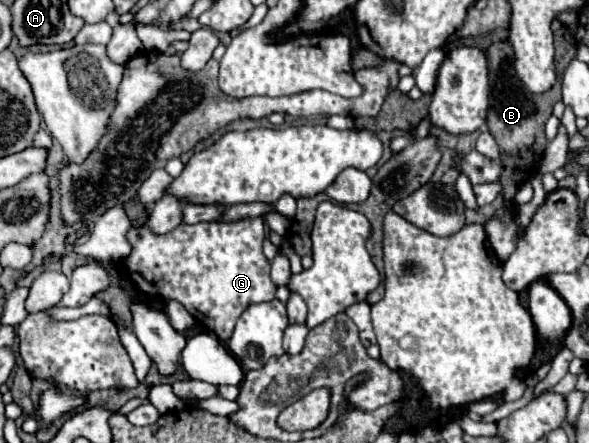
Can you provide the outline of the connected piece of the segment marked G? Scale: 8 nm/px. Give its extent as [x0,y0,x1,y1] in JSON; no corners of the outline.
[124,219,276,341]

